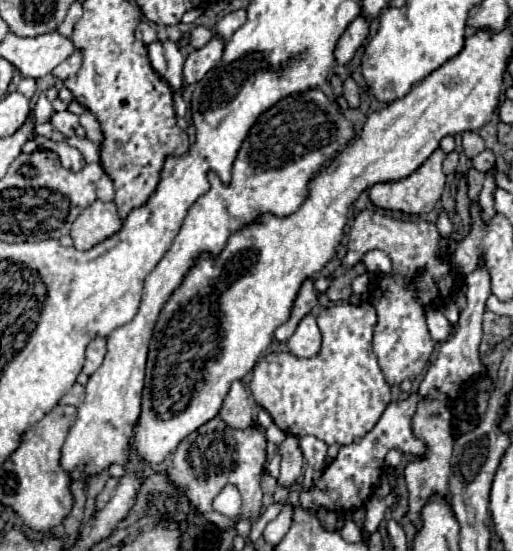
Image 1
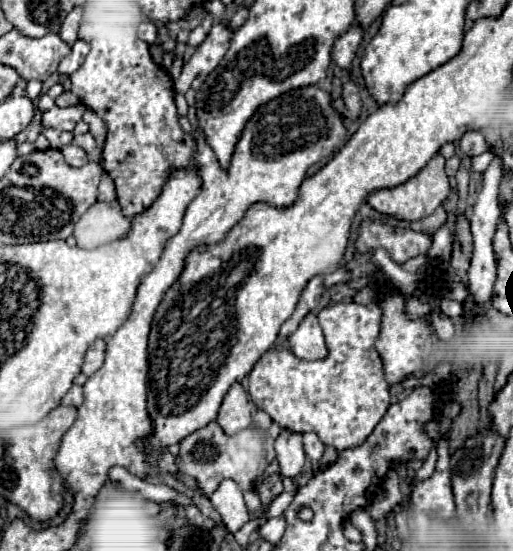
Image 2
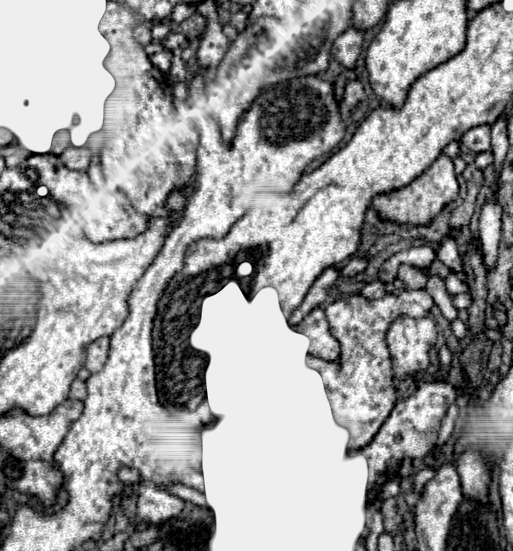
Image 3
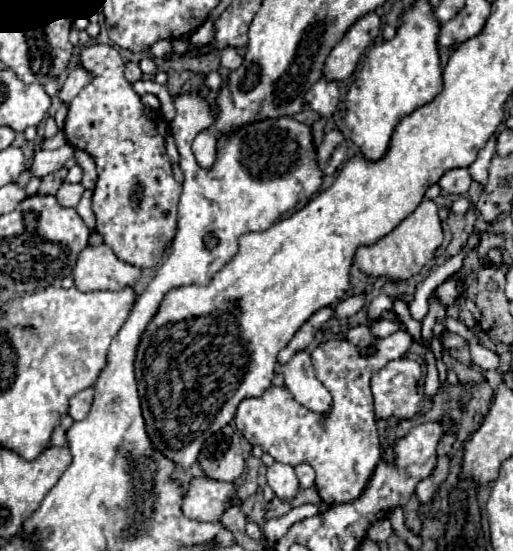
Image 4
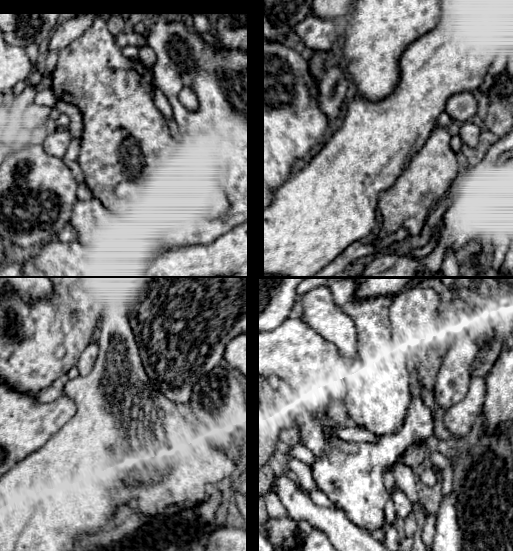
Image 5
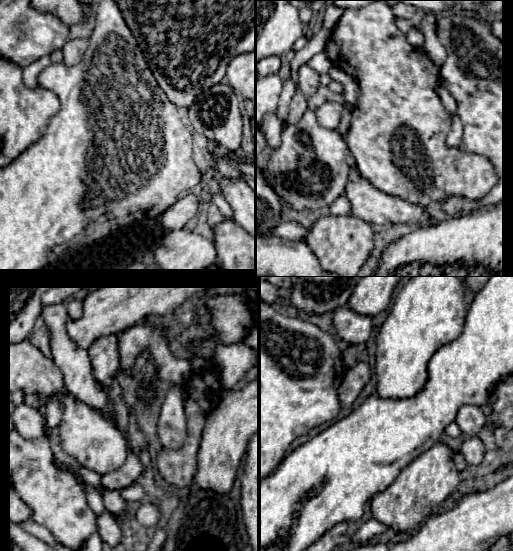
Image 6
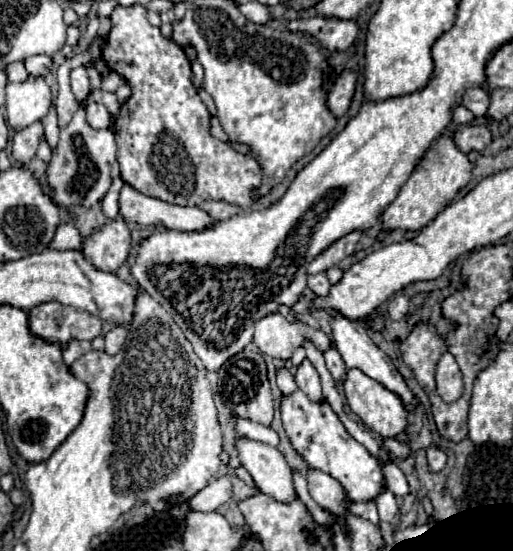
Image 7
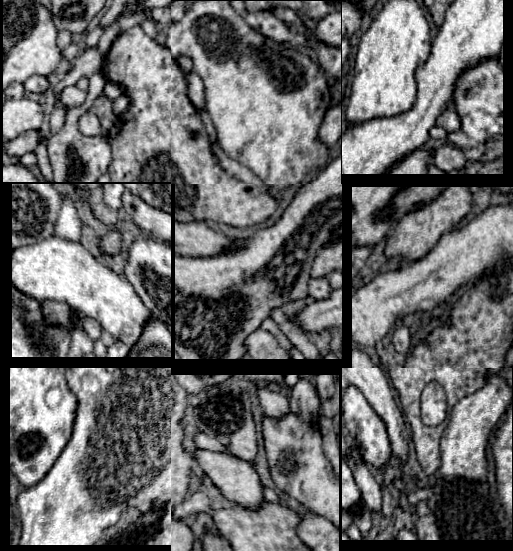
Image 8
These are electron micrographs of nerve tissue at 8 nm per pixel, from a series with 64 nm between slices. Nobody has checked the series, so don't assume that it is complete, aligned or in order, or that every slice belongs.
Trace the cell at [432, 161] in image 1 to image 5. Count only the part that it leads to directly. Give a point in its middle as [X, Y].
[432, 172]

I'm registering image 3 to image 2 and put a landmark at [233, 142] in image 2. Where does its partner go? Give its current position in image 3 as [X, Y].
[238, 137]

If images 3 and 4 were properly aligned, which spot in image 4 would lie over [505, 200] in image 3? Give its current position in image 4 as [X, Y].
[487, 242]

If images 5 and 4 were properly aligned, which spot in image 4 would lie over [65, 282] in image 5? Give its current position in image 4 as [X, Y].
[63, 331]

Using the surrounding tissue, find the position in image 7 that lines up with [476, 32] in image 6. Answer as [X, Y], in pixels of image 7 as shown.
[224, 17]

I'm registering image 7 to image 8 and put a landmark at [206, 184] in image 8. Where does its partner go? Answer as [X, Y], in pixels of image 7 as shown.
[208, 171]

